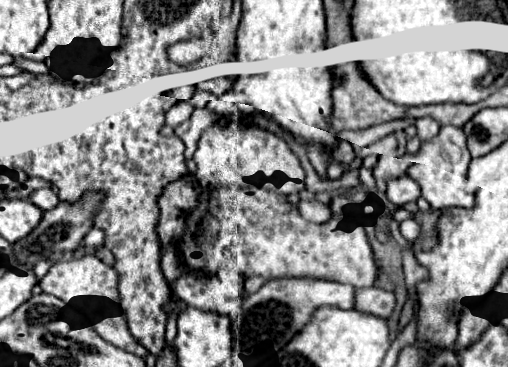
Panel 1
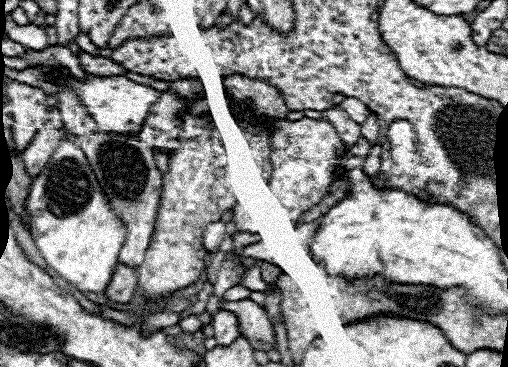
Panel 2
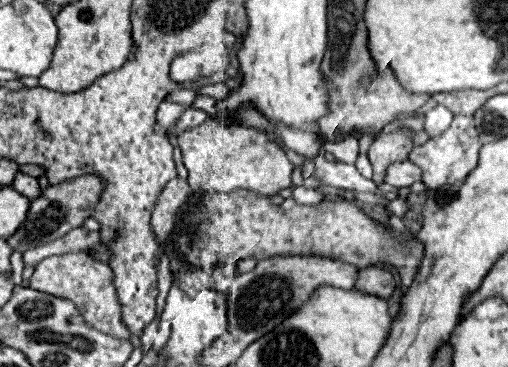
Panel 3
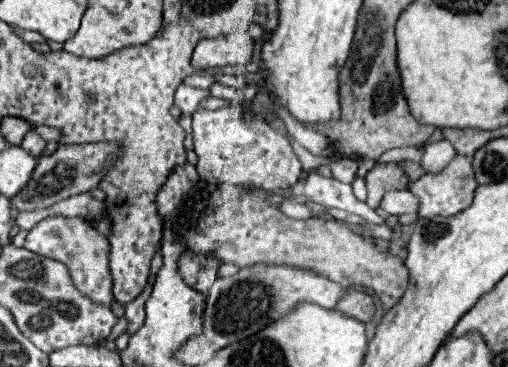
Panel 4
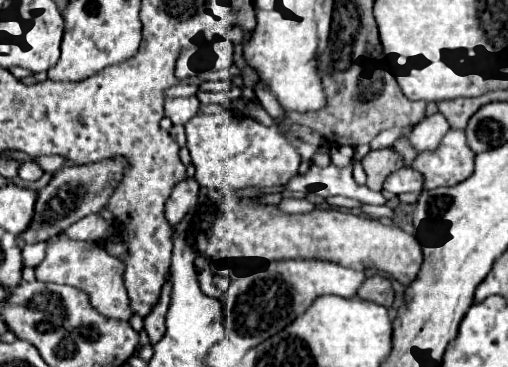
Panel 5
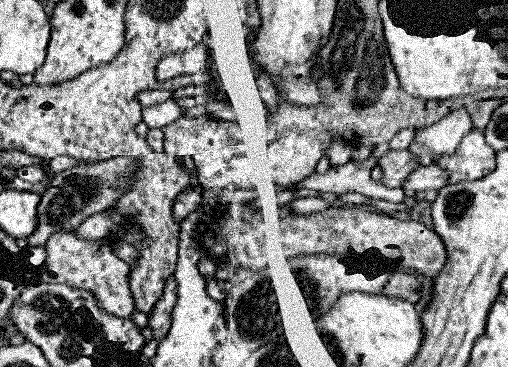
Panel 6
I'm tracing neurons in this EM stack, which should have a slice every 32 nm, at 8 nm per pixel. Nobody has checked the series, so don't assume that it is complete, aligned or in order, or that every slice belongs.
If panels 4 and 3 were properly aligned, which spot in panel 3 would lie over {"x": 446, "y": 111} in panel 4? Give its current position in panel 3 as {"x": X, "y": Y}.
{"x": 438, "y": 77}

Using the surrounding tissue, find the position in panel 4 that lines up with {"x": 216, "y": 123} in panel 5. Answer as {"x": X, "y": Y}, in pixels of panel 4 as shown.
{"x": 225, "y": 118}

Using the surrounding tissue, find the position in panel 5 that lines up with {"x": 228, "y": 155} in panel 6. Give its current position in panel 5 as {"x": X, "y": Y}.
{"x": 225, "y": 153}

